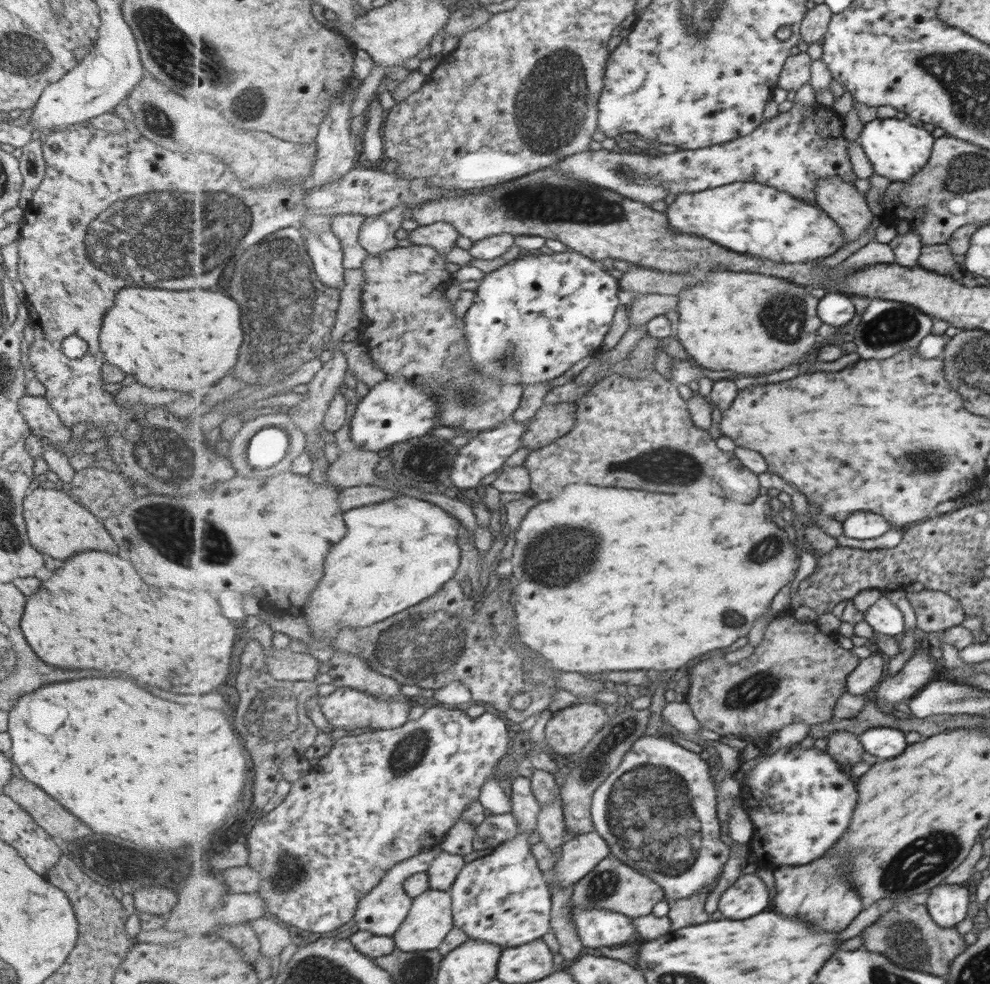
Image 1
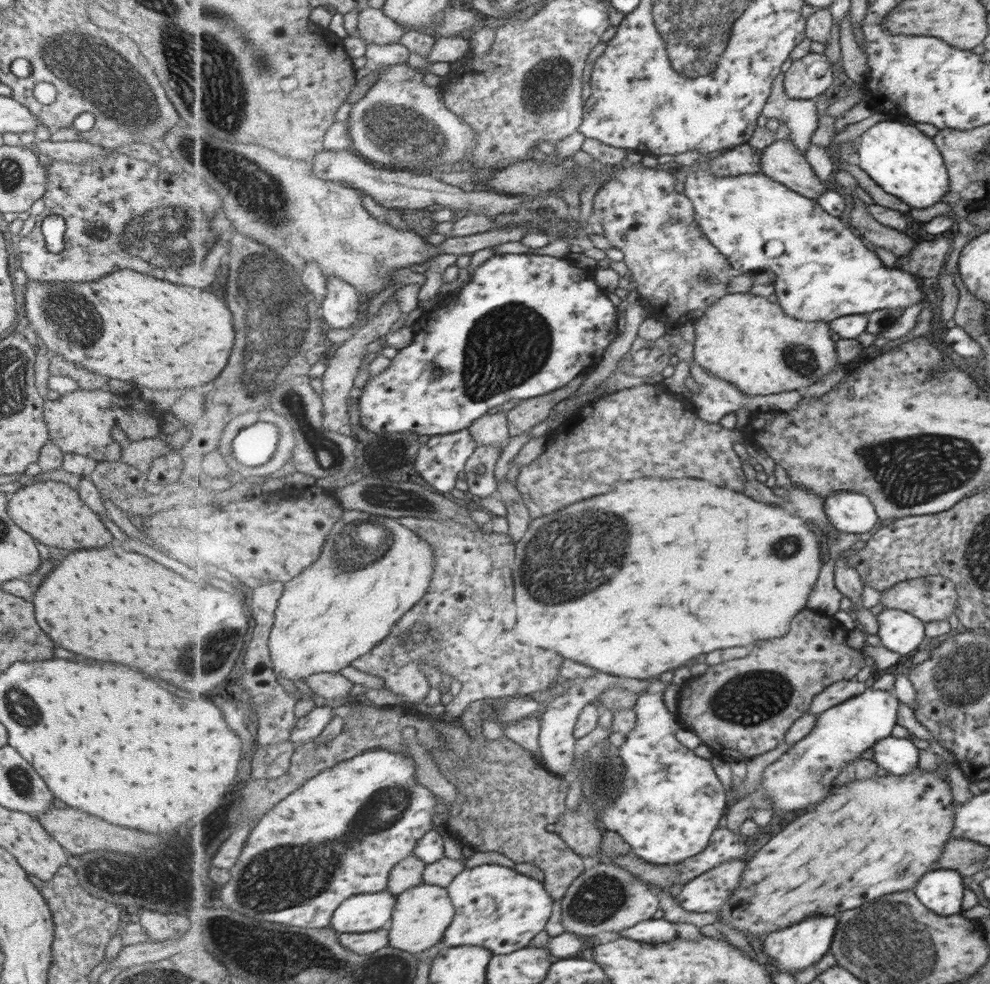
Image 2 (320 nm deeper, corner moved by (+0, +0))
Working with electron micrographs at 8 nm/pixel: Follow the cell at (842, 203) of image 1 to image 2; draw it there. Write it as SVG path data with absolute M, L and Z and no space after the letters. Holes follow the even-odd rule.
M786 139L775 142L764 151L764 170L769 179L780 181L803 196L818 200L827 190L826 181L821 181L804 152Z

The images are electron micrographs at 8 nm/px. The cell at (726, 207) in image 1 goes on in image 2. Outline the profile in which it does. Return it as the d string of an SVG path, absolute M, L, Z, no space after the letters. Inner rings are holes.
M700 164L696 168L695 172L690 172L686 176L686 182L684 184L684 193L694 202L696 208L696 217L700 224L701 230L709 238L709 241L720 250L721 254L724 254L729 262L736 268L738 273L758 273L758 272L774 272L777 276L777 282L775 282L776 302L779 303L783 312L787 312L789 316L794 316L799 320L806 320L807 322L827 322L831 323L842 316L851 316L857 314L869 314L876 311L879 308L907 308L914 304L922 303L923 296L925 294L921 291L919 283L915 280L913 275L903 272L901 269L889 268L883 265L879 258L875 256L875 252L867 250L855 230L848 223L846 218L833 216L832 213L827 212L819 203L819 201L803 196L799 192L795 192L784 183L769 179L764 174L745 174L741 176L715 176L713 172L707 172Z

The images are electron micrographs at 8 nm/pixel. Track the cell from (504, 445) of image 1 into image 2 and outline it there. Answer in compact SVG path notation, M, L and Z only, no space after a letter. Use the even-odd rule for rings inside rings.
M469 428L448 435L431 436L420 446L414 468L438 492L451 492L477 447Z

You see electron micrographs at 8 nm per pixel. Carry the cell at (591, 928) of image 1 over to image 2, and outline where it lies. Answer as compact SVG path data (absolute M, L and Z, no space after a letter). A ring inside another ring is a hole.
M653 918L640 922L619 934L625 934L631 940L641 940L641 942L649 942L649 944L673 942L677 938L677 926L677 923L673 924L665 919Z

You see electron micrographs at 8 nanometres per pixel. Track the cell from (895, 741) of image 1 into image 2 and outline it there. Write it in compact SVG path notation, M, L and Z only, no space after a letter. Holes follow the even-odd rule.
M887 736L872 746L873 761L888 774L903 776L917 767L917 748L903 738Z

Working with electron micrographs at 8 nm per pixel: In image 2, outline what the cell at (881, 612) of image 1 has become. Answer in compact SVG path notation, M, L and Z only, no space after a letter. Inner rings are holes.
M883 609L876 616L877 638L880 646L899 654L902 659L907 652L915 650L923 640L923 622L911 613L895 609Z

